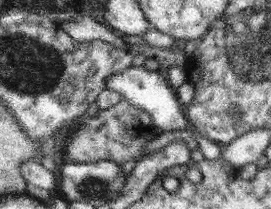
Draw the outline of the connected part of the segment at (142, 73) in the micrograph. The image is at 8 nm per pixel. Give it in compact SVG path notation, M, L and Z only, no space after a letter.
M151 64L144 66L134 65L130 67L130 69L122 71L122 73L112 75L112 77L106 81L106 88L121 93L128 103L132 103L134 107L140 107L140 109L144 109L146 113L150 113L152 119L154 119L154 125L162 132L174 131L174 129L191 129L186 116L182 113L182 109L180 109L175 88L169 85L166 77L164 77L164 71L158 67L154 67Z

